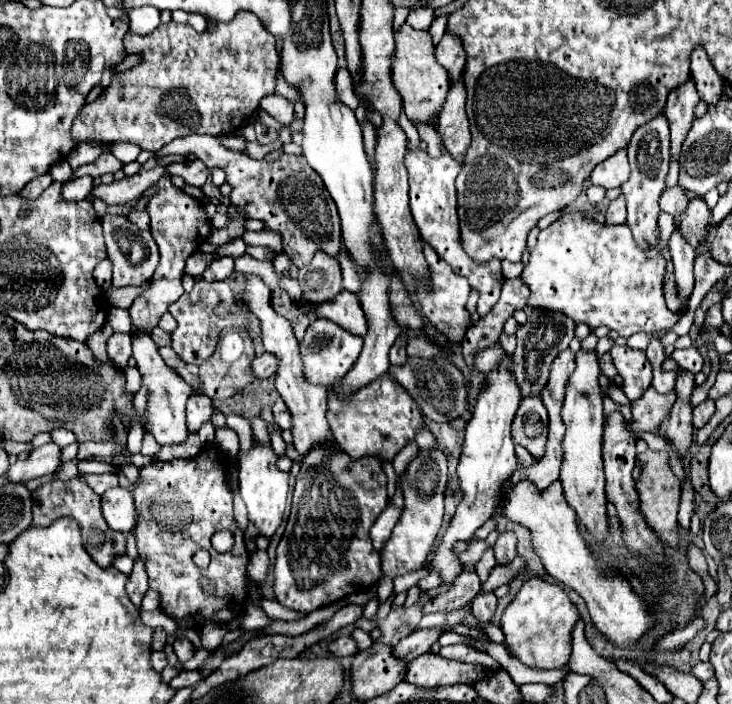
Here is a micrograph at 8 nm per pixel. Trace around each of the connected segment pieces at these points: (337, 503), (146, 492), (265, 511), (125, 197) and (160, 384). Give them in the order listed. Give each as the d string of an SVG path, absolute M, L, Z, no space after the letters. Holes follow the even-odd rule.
M336 442L316 444L300 460L300 474L296 478L292 512L286 524L286 532L276 548L276 562L272 566L272 588L276 600L290 610L308 614L348 594L368 592L376 584L376 580L380 580L380 554L372 548L368 532L378 514L388 506L386 474L374 474L370 470L364 472L356 470L354 466L382 466L382 462L376 460L376 456L362 456L360 460L354 460L344 454Z
M204 446L192 458L142 466L132 494L138 516L134 524L138 556L144 560L150 588L160 592L160 608L176 620L198 614L198 626L206 622L226 624L238 616L248 598L246 568L250 556L244 548L244 534L234 522L228 458L220 448ZM218 530L230 530L234 534L236 544L230 552L220 554L212 548L210 538ZM200 548L212 554L212 562L206 570L192 562L192 554Z
M252 446L246 454L238 456L238 488L240 496L248 508L248 520L256 526L260 536L272 538L282 522L288 494L288 472L276 468L276 452L268 446Z
M158 164L152 170L140 168L140 172L136 176L130 176L120 182L112 182L112 184L96 186L92 190L92 194L88 196L88 200L102 198L106 204L126 204L126 202L138 200L146 188L154 186L164 176L170 176L168 168L164 164Z
M136 334L132 336L132 348L134 348L134 360L138 364L138 370L142 374L142 384L148 388L148 404L146 404L146 416L144 426L148 434L156 438L158 444L180 444L188 436L186 428L186 412L184 404L188 396L192 394L190 384L186 384L176 370L172 370L158 354L156 344L148 334Z

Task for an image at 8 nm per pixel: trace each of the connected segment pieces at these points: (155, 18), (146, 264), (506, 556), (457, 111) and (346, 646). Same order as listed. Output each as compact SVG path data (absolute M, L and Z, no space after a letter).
M152 6L134 8L132 12L128 12L128 16L130 16L130 32L134 34L150 34L160 24L160 12Z
M104 214L102 216L102 228L108 248L108 258L114 264L114 274L110 288L126 288L126 286L140 286L142 282L150 280L156 266L158 266L158 246L148 230L138 230L136 224L132 224L124 216L116 214Z
M502 532L494 544L496 564L508 564L516 556L516 536L512 532Z
M462 78L450 86L450 92L444 100L444 110L440 110L438 134L442 136L448 154L456 160L464 158L464 152L470 146L470 122L464 110L466 88Z
M342 636L342 638L336 638L332 644L330 644L330 652L332 656L336 658L344 658L344 656L354 656L358 652L358 644L354 638L350 636Z

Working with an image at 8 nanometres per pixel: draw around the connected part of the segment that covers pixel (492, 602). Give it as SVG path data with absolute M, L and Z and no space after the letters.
M480 592L472 602L472 614L480 624L488 624L496 610L496 596L494 592Z

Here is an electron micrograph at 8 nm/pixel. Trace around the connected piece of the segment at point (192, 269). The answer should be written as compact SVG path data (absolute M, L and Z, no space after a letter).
M196 252L196 254L192 254L192 256L188 258L188 262L186 262L186 274L190 274L190 276L200 276L206 266L208 266L206 254Z

